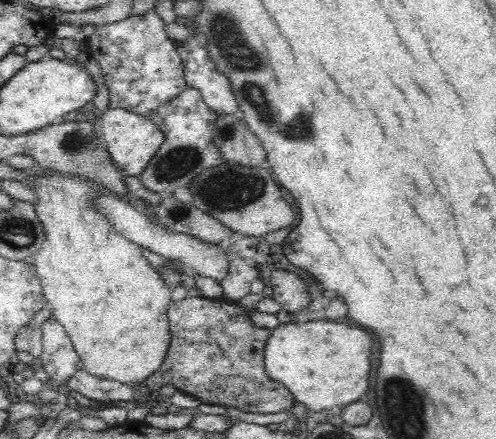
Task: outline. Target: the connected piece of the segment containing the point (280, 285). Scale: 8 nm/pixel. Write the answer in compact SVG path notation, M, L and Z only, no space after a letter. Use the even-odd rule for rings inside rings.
M283 268L272 271L270 283L267 289L271 290L271 296L281 304L286 312L302 312L310 306L309 284Z

